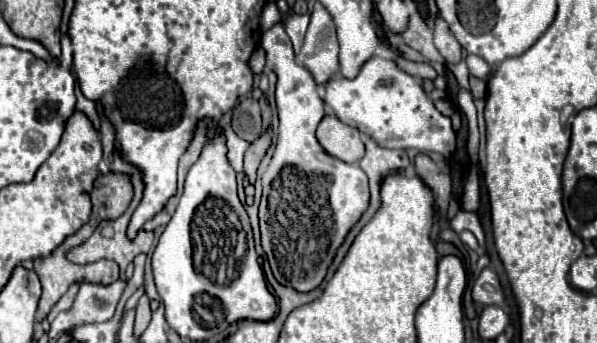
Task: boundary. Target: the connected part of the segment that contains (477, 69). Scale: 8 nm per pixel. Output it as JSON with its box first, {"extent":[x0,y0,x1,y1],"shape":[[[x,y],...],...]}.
{"extent":[467,55,491,81],"shape":[[[469,55],[467,57],[467,65],[469,65],[471,75],[475,75],[475,77],[479,77],[483,81],[487,81],[491,77],[491,65],[485,59],[481,59],[477,55]]]}

